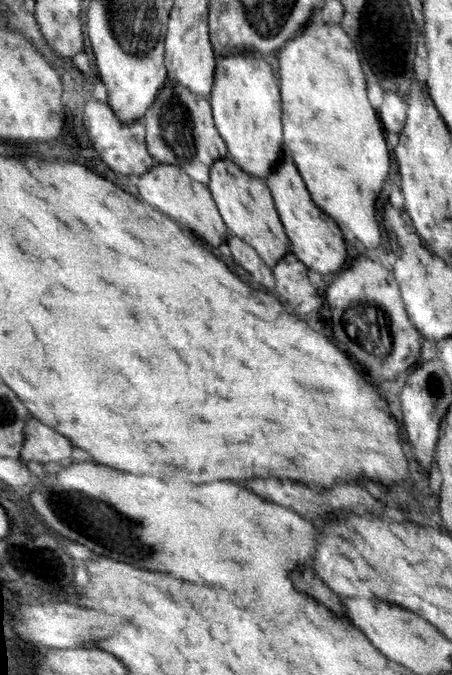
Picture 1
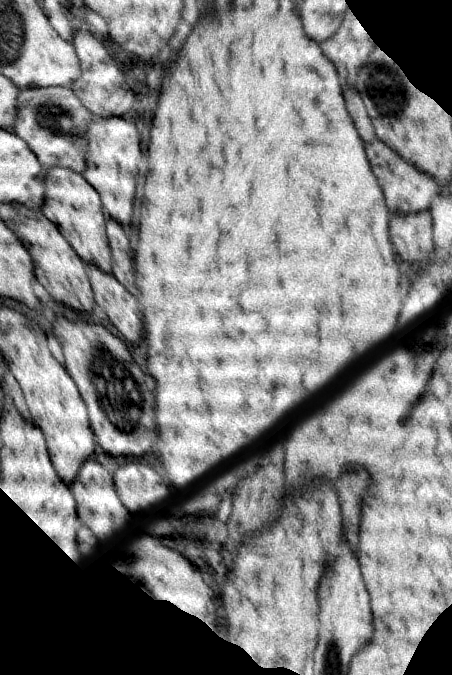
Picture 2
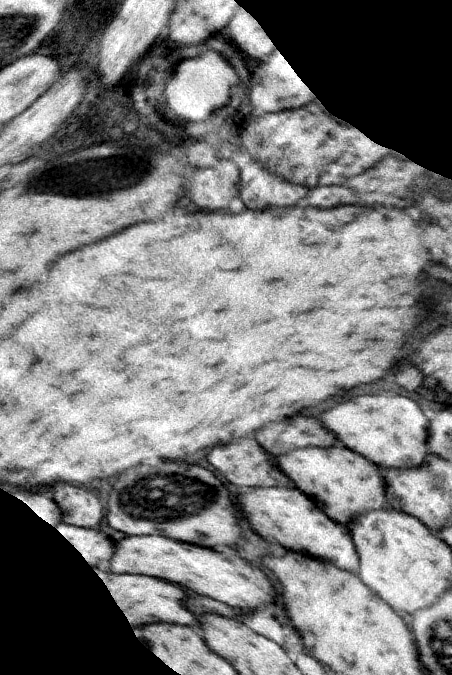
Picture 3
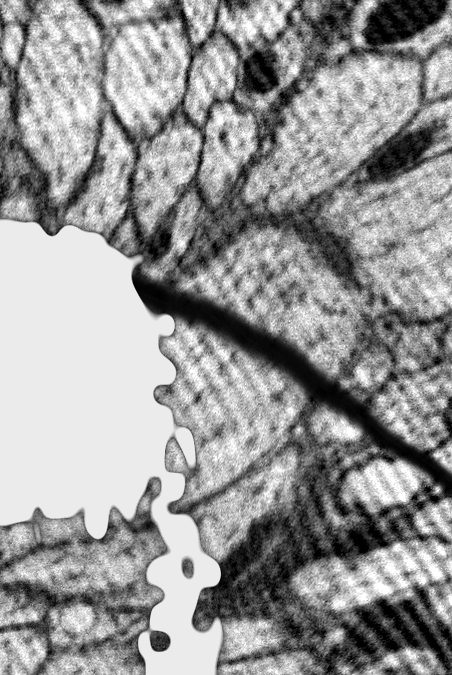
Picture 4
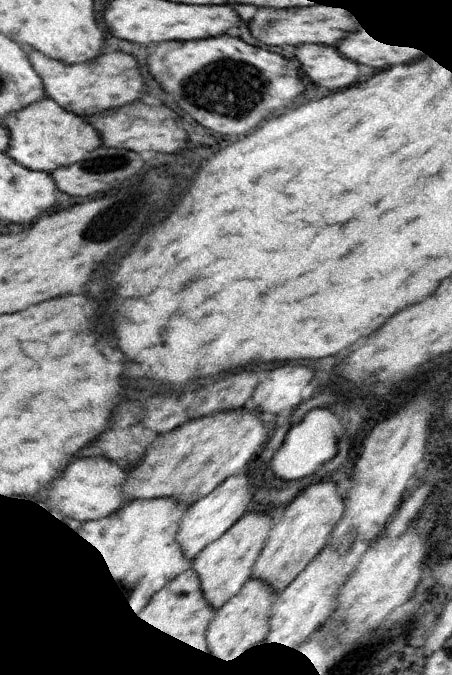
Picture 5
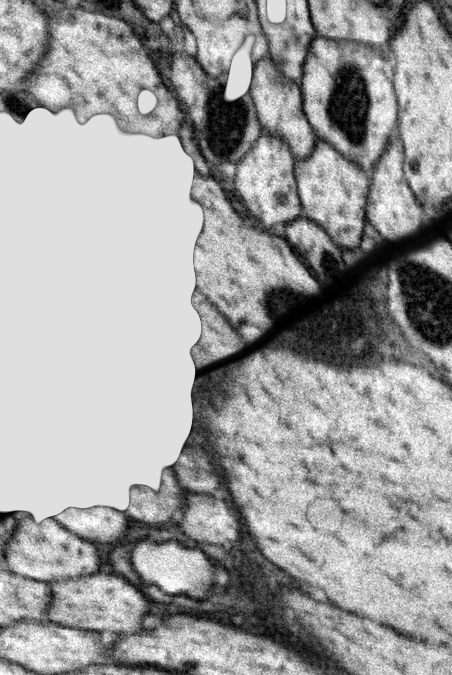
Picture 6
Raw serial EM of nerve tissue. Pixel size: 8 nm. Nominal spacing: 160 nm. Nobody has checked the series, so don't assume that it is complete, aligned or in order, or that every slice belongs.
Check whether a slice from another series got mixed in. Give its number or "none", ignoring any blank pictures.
none

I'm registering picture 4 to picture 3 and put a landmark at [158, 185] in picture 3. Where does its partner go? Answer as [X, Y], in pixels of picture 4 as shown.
[318, 451]

